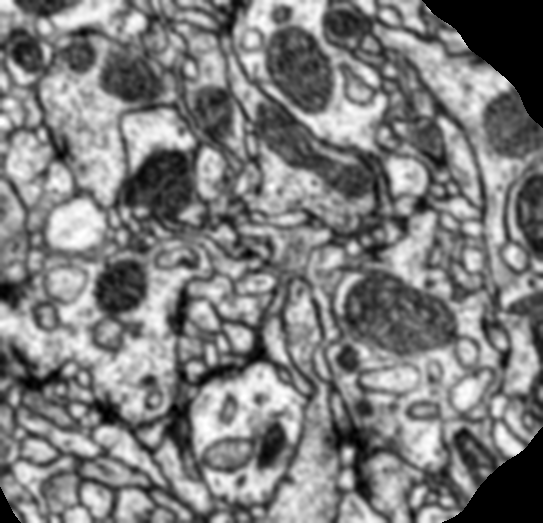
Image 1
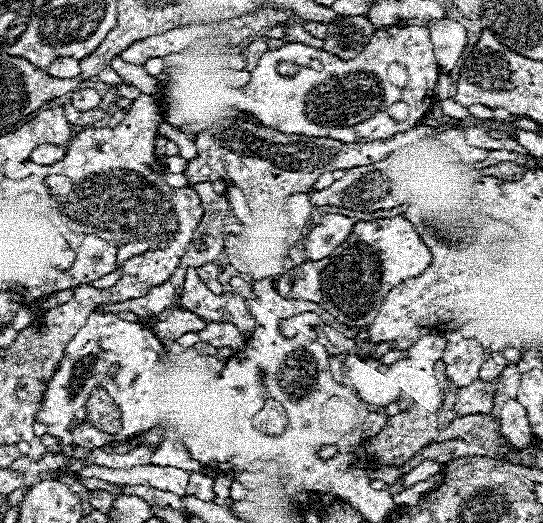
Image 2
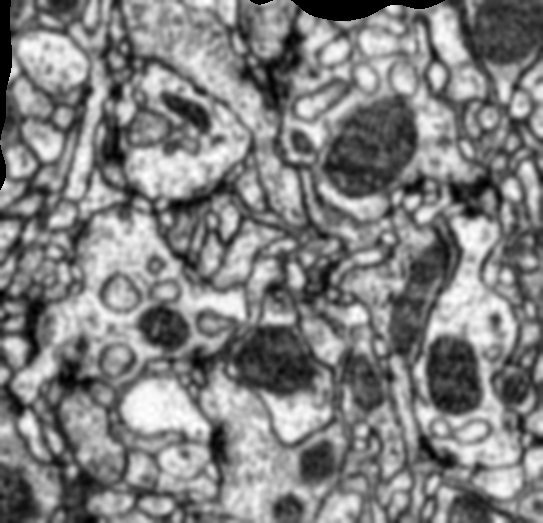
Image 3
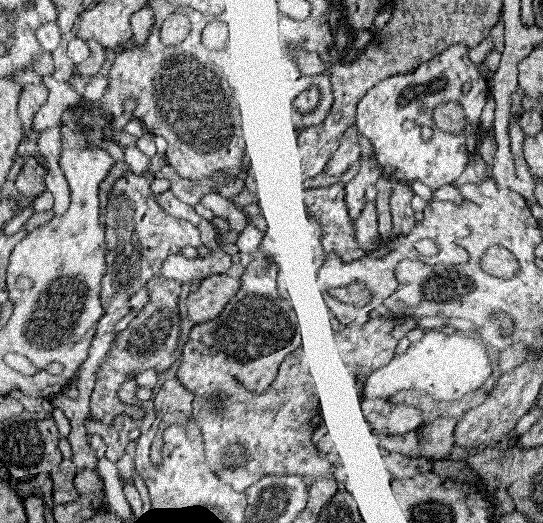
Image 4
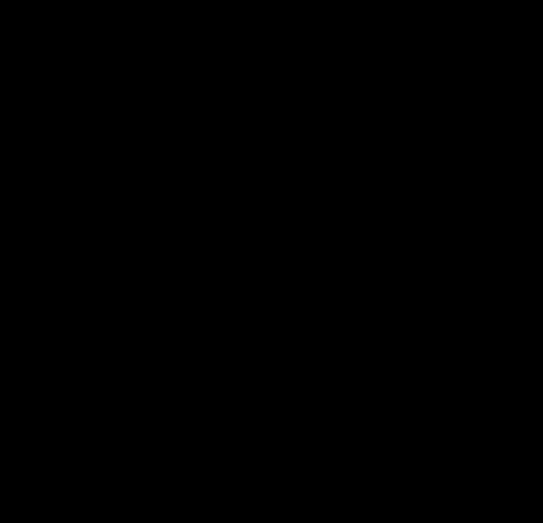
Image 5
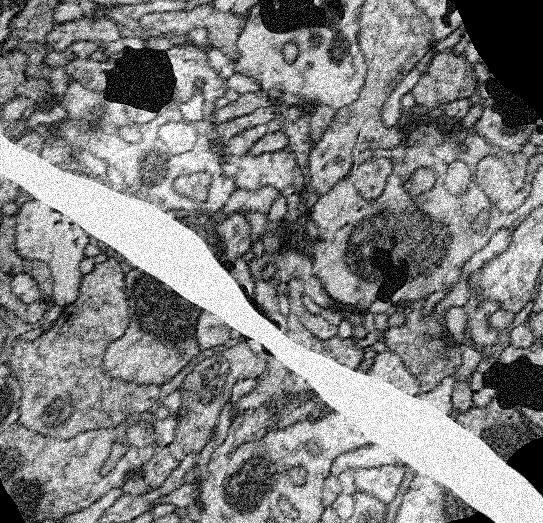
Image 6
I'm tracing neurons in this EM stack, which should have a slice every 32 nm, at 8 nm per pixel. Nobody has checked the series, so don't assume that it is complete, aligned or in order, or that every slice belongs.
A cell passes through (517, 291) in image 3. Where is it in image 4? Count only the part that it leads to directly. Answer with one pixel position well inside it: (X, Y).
(40, 217)

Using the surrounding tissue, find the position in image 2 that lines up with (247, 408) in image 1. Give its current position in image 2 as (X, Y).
(124, 365)

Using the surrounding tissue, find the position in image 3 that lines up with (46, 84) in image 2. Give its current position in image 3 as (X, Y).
(509, 81)

